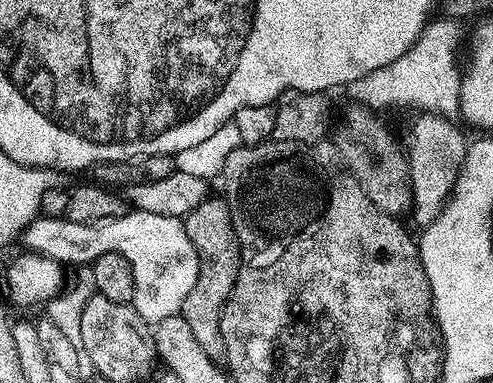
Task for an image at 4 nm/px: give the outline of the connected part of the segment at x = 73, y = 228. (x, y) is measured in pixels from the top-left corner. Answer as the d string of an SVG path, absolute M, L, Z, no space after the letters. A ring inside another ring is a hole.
M134 209L124 216L101 223L76 223L63 217L43 217L34 219L22 236L23 242L29 250L42 253L46 257L59 261L63 265L93 264L100 255L105 253L119 253L132 263L132 279L136 279L136 295L132 302L135 311L146 321L157 323L160 319L168 319L181 314L184 299L188 299L188 291L196 284L198 274L198 256L196 247L192 247L192 239L188 239L188 231L183 218L168 215L152 215L148 211Z

